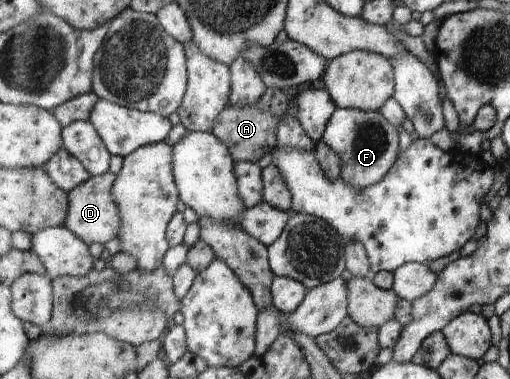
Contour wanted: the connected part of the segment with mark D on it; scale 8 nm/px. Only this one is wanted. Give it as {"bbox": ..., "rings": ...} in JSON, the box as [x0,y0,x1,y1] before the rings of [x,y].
{"bbox":[66,172,122,245],"rings":[[[108,172],[103,176],[90,176],[83,184],[69,192],[70,212],[66,220],[66,228],[88,245],[98,243],[105,245],[108,240],[119,234],[122,226],[118,208],[111,194],[115,182],[115,174]]]}

